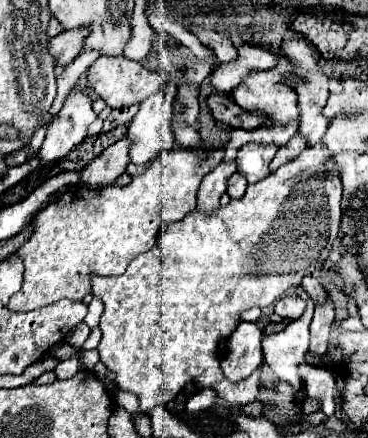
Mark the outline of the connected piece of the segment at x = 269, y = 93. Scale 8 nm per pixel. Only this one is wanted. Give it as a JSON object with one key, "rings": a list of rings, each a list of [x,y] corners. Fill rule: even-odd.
{"rings":[[[277,69],[251,71],[231,93],[243,109],[265,113],[267,123],[287,123],[299,117],[297,93]]]}

